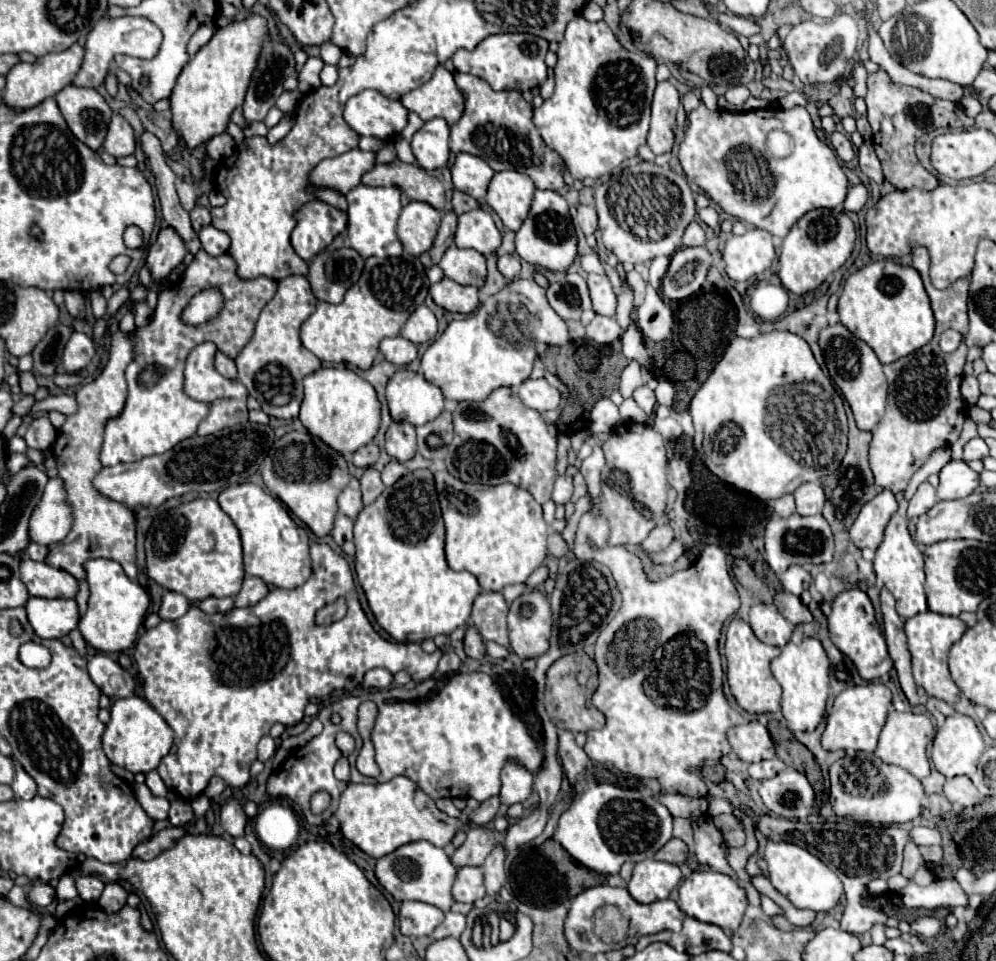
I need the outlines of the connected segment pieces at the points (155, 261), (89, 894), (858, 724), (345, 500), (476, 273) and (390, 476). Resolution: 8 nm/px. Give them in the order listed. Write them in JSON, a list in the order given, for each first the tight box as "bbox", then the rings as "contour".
[{"bbox":[147,226,187,290],"contour":[[[171,226],[161,228],[155,244],[149,248],[147,254],[147,266],[151,268],[151,276],[157,280],[157,290],[161,290],[161,280],[169,276],[169,272],[185,258],[185,254],[187,248],[177,230]]]},{"bbox":[71,872,105,902],"contour":[[[71,872],[75,876],[75,884],[77,884],[77,892],[79,896],[85,900],[85,902],[91,902],[91,900],[99,900],[105,884],[99,876],[81,876],[79,872]]]},{"bbox":[821,682,891,752],"contour":[[[869,682],[865,686],[851,686],[843,690],[833,704],[833,710],[827,718],[827,728],[823,732],[821,744],[825,750],[857,750],[857,752],[873,752],[877,748],[879,732],[885,724],[887,712],[891,706],[891,690],[883,684]]]},{"bbox":[339,478,363,518],"contour":[[[351,478],[349,486],[341,492],[339,496],[339,512],[349,516],[349,518],[357,518],[357,514],[361,512],[363,502],[361,502],[361,490],[359,490],[359,480]]]},{"bbox":[439,246,487,290],"contour":[[[451,246],[443,254],[439,266],[447,278],[463,286],[475,286],[481,290],[487,278],[485,256],[479,254],[477,250],[463,250],[463,248]]]},{"bbox":[381,460,407,484],"contour":[[[393,460],[393,462],[389,462],[389,464],[385,466],[385,470],[381,472],[381,478],[383,478],[385,484],[395,484],[395,482],[405,474],[405,472],[407,472],[405,466],[403,466],[401,462]]]}]

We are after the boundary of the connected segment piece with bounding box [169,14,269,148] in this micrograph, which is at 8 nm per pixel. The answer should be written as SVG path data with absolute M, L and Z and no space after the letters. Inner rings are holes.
M249 14L245 20L233 20L217 28L213 38L187 62L169 100L173 126L181 132L189 148L207 144L215 134L225 132L231 112L243 104L265 40L269 40L267 20L259 14Z

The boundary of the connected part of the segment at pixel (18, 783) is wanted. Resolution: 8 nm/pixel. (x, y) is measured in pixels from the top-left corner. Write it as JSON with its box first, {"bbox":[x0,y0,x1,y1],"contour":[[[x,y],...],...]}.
{"bbox":[11,762,37,800],"contour":[[[15,762],[15,780],[11,784],[13,792],[17,798],[23,798],[23,800],[31,800],[35,794],[37,794],[37,784],[35,780],[23,770],[23,766],[19,762]]]}

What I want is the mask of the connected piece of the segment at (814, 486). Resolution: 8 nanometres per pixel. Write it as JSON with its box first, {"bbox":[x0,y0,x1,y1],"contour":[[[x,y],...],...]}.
{"bbox":[795,482,825,516],"contour":[[[807,482],[795,490],[795,502],[797,502],[797,514],[811,516],[821,514],[825,504],[825,494],[821,488],[821,482]]]}

